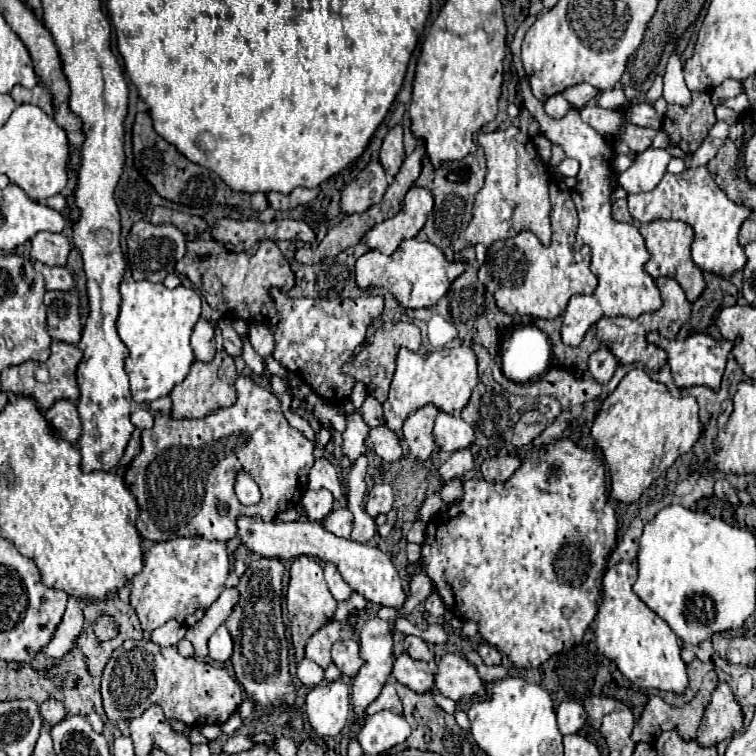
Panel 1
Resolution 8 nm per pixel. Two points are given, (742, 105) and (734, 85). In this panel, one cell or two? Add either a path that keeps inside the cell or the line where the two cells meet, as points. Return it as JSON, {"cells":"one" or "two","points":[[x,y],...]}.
{"cells":"two","points":[[718,105],[719,100],[737,97],[738,95],[741,95],[743,92]]}

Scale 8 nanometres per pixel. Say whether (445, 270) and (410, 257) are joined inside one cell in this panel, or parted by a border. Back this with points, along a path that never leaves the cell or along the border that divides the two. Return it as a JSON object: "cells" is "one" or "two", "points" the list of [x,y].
{"cells":"one","points":[[428,264]]}

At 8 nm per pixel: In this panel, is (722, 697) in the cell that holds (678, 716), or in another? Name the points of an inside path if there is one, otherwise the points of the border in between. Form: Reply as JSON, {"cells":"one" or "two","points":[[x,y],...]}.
{"cells":"two","points":[[696,738],[705,708],[708,706],[712,693],[719,682]]}

